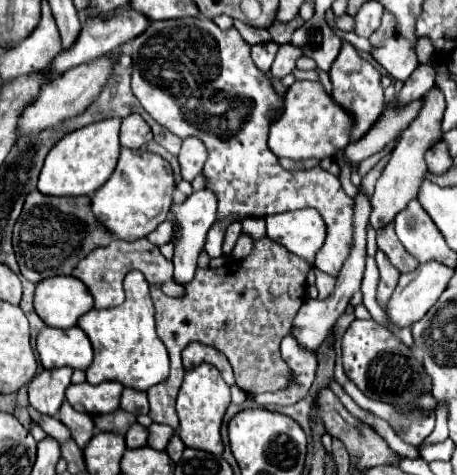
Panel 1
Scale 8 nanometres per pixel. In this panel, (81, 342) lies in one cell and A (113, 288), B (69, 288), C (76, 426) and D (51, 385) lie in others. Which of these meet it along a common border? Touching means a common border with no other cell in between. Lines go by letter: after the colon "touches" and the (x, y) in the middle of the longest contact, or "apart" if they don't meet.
A: apart
B: touches (60, 327)
C: apart
D: touches (60, 367)

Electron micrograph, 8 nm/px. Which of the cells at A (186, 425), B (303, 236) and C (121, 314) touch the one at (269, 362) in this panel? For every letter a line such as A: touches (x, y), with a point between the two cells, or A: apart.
A: touches (176, 399)
B: touches (288, 251)
C: touches (160, 340)

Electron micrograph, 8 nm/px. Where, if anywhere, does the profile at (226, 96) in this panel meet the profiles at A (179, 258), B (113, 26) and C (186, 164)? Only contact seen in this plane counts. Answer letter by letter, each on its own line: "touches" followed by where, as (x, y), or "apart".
A: touches (215, 200)
B: touches (140, 33)
C: touches (203, 147)

